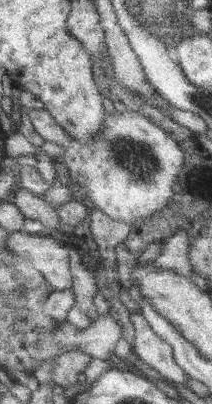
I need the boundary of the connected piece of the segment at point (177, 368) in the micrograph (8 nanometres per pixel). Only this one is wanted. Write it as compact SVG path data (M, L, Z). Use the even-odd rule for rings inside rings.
M131 314L131 320L136 328L133 357L155 369L175 387L189 388L192 377L178 364L173 345L155 332L143 314Z

